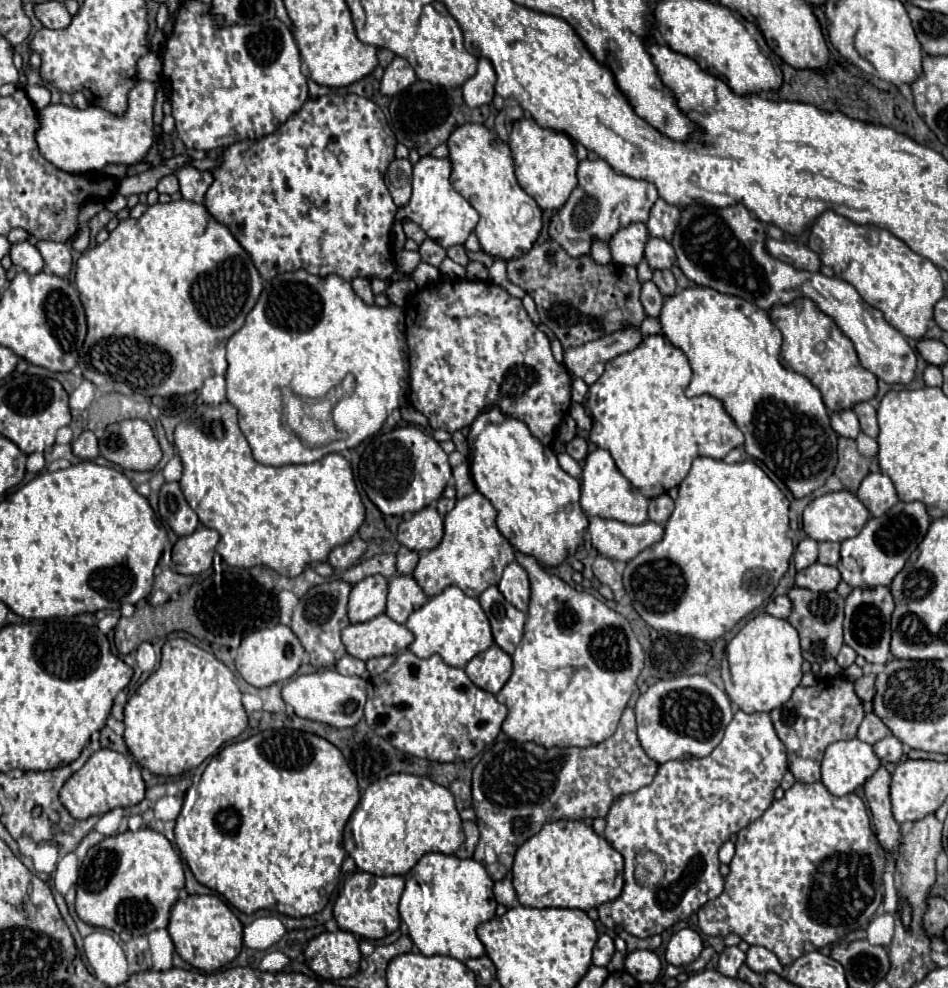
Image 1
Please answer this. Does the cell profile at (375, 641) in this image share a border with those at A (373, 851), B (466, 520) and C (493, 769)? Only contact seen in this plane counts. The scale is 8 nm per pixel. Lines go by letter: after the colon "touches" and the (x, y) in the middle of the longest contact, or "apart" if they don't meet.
A: apart
B: apart
C: apart

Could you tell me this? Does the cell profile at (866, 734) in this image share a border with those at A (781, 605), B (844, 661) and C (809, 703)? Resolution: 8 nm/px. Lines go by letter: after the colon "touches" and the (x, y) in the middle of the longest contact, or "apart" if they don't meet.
A: apart
B: apart
C: touches (859, 725)

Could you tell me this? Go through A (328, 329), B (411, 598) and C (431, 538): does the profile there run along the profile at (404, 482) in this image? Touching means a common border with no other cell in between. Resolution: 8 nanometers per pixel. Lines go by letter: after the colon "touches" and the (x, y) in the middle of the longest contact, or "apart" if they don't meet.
A: touches (372, 436)
B: apart
C: touches (421, 509)

